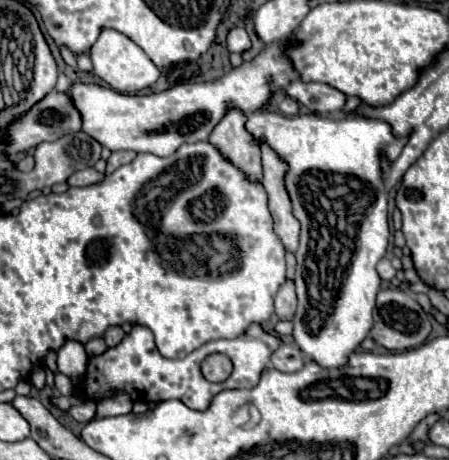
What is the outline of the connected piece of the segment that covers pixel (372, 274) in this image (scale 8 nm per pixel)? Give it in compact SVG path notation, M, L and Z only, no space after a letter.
M253 112L247 120L247 130L255 136L255 140L259 142L259 138L263 136L267 140L267 144L289 164L289 172L285 176L285 186L287 186L287 192L291 196L291 202L293 202L293 214L295 218L301 222L301 234L299 234L299 248L295 252L297 256L297 270L295 270L295 286L297 286L297 312L295 312L295 318L293 318L293 340L295 344L301 348L301 352L321 364L323 368L339 368L341 364L347 364L349 356L359 348L359 344L369 336L371 328L373 328L373 308L375 308L375 296L381 288L381 278L375 270L377 262L383 258L385 250L387 250L387 244L389 244L389 224L387 224L387 190L383 186L383 180L381 180L381 158L379 154L385 154L389 160L395 160L399 154L401 154L401 148L403 144L407 142L405 138L395 138L393 132L391 132L391 126L383 120L369 120L369 118L351 118L351 116L315 116L315 114L309 114L309 116L295 116L295 118L289 118L289 116L283 116L283 114L277 114L277 112Z

